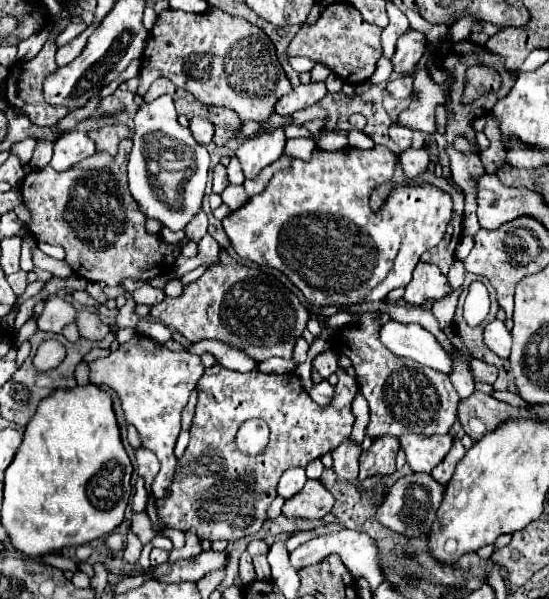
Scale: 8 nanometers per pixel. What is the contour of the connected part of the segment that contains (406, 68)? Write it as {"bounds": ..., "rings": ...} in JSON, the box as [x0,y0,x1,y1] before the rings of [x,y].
{"bounds":[391,28,427,74],"rings":[[[409,28],[399,40],[397,40],[397,50],[391,58],[393,62],[393,72],[395,74],[411,74],[413,66],[421,60],[421,56],[427,50],[427,38],[423,32],[417,32]]]}

